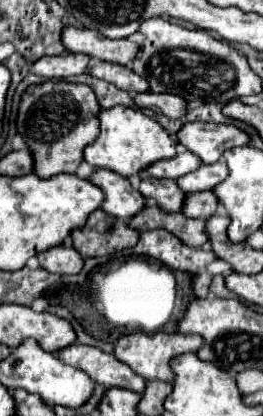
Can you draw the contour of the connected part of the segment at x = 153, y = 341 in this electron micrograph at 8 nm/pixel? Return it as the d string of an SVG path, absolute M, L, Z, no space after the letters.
M157 331L153 335L147 333L133 333L133 335L123 335L117 339L113 347L113 355L117 355L119 361L129 365L137 375L141 375L147 381L173 381L173 371L169 367L171 357L197 351L201 347L201 337L199 335L181 335L181 333L165 333Z

